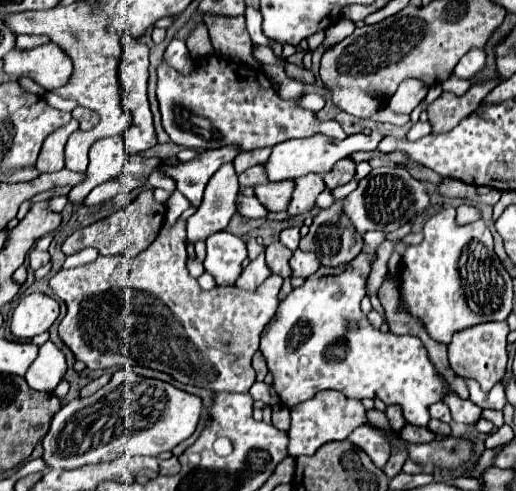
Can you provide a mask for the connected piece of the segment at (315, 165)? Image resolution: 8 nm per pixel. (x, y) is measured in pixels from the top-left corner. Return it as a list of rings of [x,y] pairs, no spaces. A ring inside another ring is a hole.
[[[372,131],[372,135],[354,133],[354,135],[348,135],[342,141],[332,141],[332,139],[328,139],[326,135],[320,135],[320,133],[316,133],[316,135],[308,137],[308,139],[288,139],[284,143],[278,143],[276,147],[272,147],[272,155],[270,155],[268,163],[266,163],[268,179],[270,181],[298,179],[298,177],[308,175],[308,173],[320,173],[320,175],[324,175],[324,173],[332,171],[332,167],[340,159],[344,159],[344,157],[356,153],[356,151],[374,151],[380,139],[382,139],[382,135],[376,133],[376,131]]]

